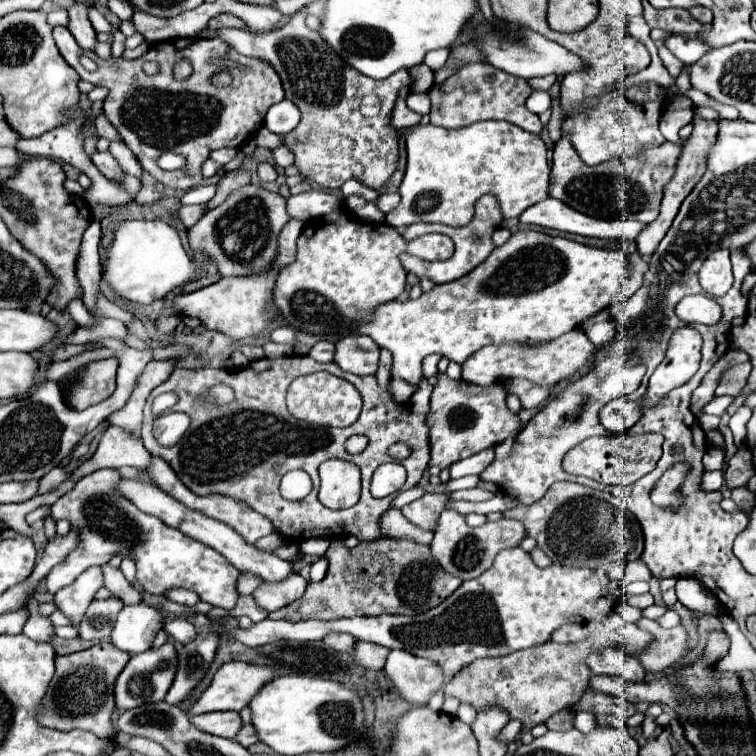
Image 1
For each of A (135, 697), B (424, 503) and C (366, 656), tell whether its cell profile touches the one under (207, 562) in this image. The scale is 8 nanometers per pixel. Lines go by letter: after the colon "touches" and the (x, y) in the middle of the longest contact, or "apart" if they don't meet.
A: apart
B: apart
C: apart

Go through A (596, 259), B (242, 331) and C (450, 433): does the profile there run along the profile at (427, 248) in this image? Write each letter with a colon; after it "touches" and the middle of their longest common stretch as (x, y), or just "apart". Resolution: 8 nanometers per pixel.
A: touches (373, 313)
B: touches (287, 264)
C: apart

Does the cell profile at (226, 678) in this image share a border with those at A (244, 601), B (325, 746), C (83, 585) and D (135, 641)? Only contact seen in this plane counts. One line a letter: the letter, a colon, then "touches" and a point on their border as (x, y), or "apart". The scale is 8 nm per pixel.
A: apart
B: touches (259, 690)
C: apart
D: apart

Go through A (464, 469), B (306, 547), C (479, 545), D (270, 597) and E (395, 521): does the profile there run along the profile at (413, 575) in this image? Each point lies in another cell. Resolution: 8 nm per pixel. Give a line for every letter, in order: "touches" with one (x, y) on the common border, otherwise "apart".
A: apart
B: touches (327, 548)
C: touches (440, 565)
D: touches (294, 600)
E: touches (408, 539)

